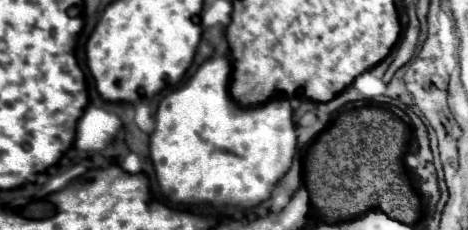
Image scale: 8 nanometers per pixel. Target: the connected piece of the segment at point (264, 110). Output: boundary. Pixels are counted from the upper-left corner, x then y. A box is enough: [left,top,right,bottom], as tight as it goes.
[151,55,297,207]

